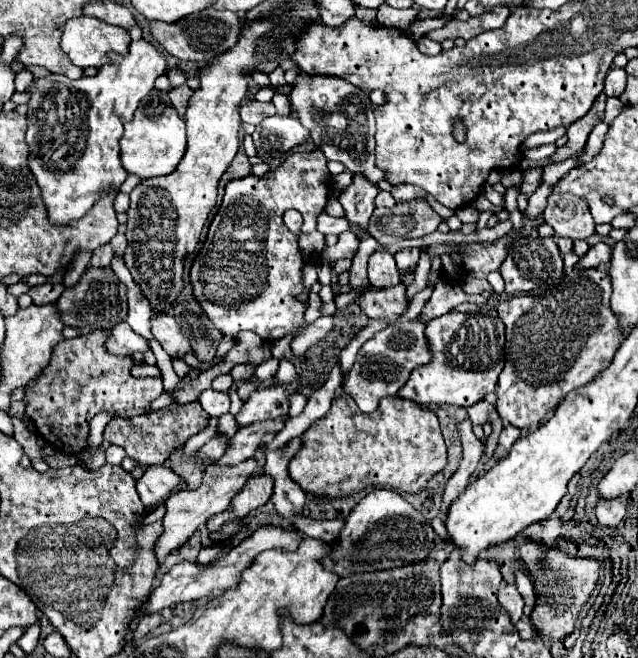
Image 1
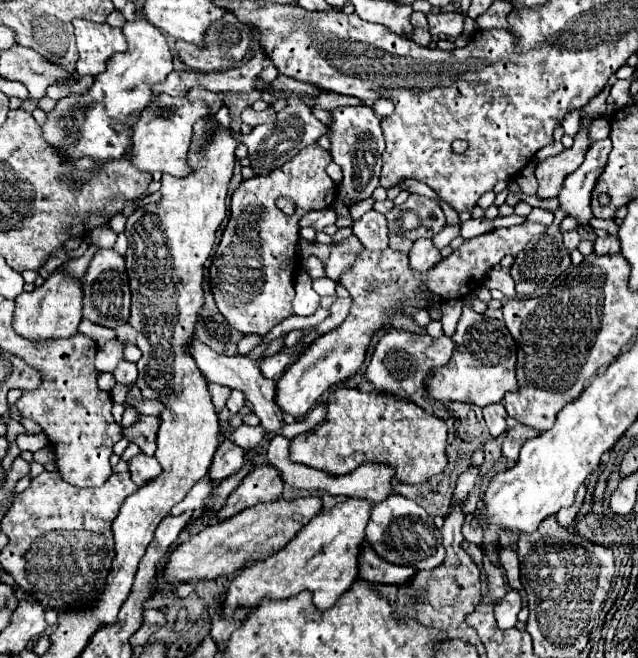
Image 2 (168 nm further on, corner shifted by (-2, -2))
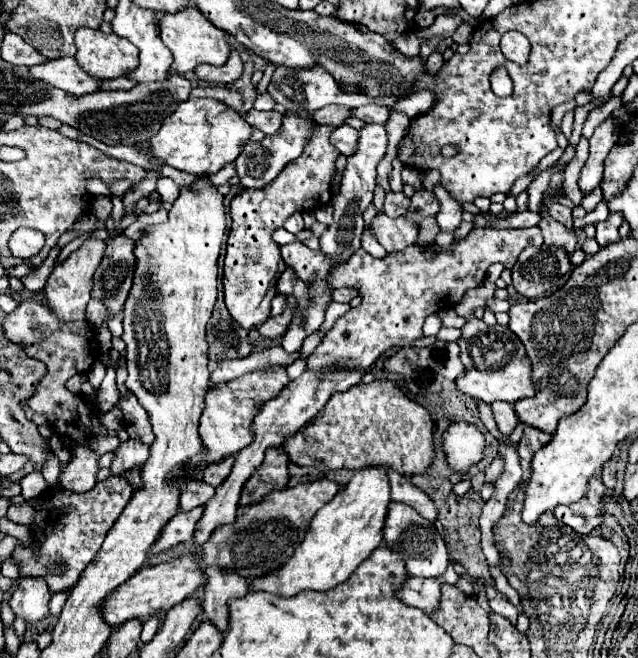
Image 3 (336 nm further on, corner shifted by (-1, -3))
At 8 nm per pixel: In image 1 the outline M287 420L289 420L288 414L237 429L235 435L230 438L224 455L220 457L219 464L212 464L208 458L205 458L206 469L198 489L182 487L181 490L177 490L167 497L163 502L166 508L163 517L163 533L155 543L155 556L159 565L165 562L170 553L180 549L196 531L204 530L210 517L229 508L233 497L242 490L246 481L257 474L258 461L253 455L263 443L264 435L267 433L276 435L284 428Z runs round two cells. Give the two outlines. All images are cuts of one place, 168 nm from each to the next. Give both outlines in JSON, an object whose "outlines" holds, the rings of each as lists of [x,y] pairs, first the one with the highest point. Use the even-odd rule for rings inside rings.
{"outlines":[[[[288,414],[237,429],[235,435],[230,438],[224,455],[220,457],[219,464],[238,465],[238,463],[253,457],[255,451],[263,443],[264,435],[267,433],[276,435],[284,428],[287,420],[289,420]]],[[[254,456],[238,463],[238,465],[212,464],[208,458],[205,458],[204,461],[206,469],[198,489],[182,487],[163,502],[166,508],[163,517],[163,533],[155,543],[155,556],[159,565],[165,562],[170,553],[180,549],[196,531],[204,530],[210,517],[226,511],[233,497],[237,496],[246,481],[257,474],[258,470],[258,461]]]]}

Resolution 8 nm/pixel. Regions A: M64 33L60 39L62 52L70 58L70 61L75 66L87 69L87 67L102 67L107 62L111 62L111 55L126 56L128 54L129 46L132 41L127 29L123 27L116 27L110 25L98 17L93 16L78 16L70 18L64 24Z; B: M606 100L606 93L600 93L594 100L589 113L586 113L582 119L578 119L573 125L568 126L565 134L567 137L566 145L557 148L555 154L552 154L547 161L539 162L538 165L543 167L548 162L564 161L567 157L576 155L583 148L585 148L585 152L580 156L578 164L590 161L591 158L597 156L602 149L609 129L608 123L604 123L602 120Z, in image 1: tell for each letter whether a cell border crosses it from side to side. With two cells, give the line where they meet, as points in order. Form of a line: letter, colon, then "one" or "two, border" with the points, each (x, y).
A: one
B: two, border (602, 121), (588, 133), (585, 147)

